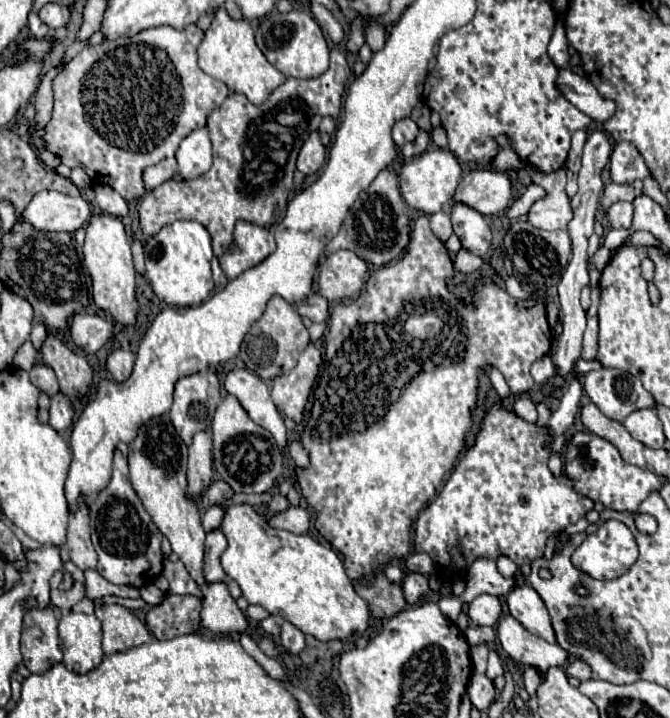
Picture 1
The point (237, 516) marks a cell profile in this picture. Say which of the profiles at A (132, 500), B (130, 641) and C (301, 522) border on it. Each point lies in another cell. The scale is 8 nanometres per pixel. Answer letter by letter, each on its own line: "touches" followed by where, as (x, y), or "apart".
A: apart
B: apart
C: touches (283, 529)

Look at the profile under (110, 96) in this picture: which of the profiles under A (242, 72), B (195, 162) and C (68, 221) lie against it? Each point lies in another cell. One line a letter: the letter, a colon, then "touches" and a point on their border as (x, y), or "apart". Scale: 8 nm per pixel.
A: touches (205, 71)
B: touches (186, 136)
C: apart

